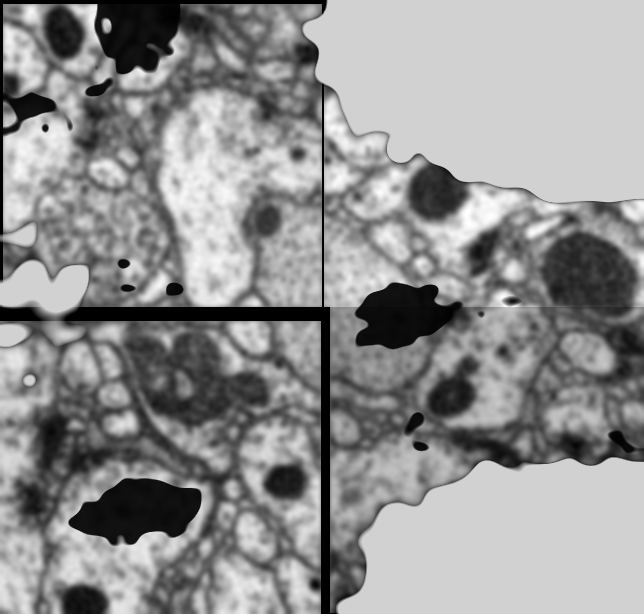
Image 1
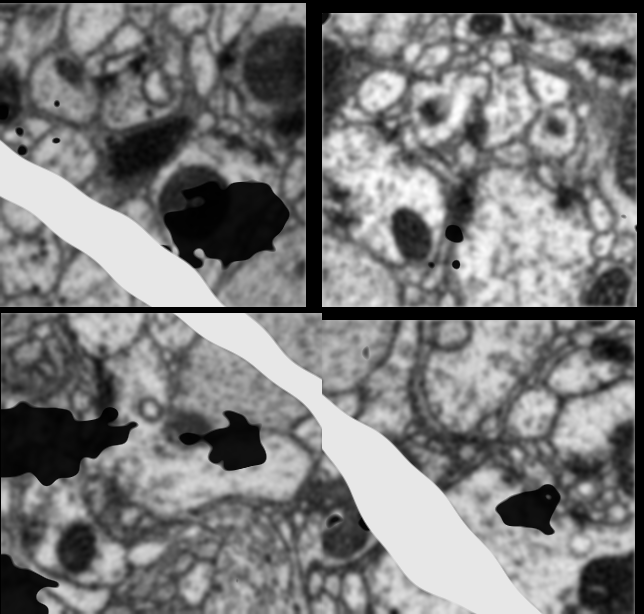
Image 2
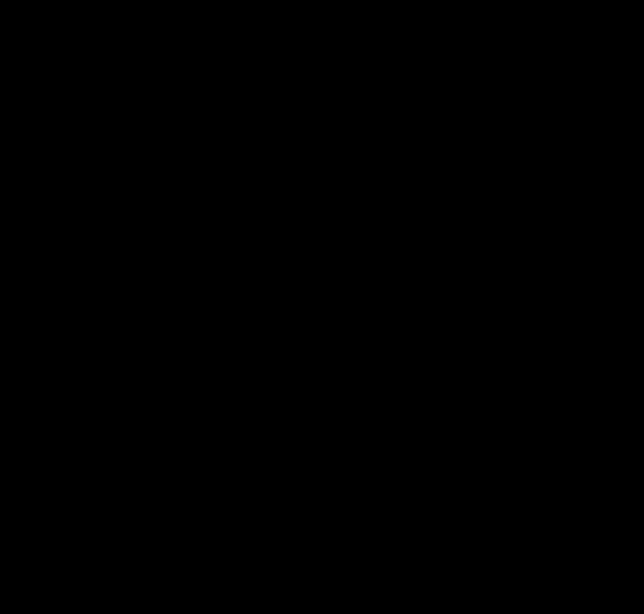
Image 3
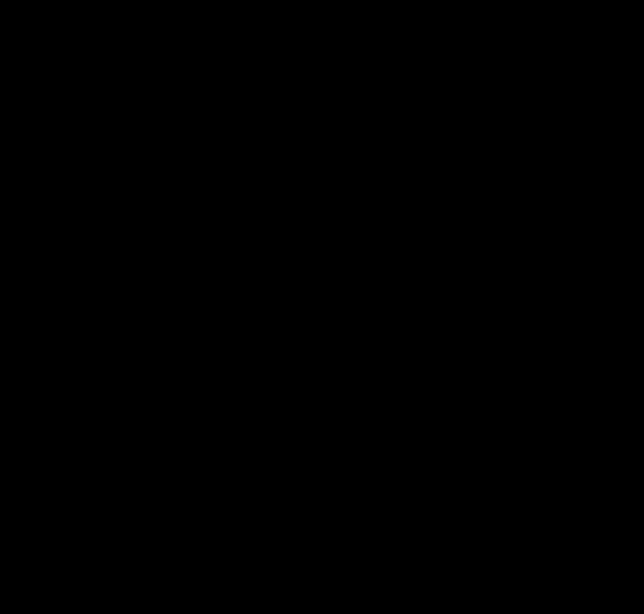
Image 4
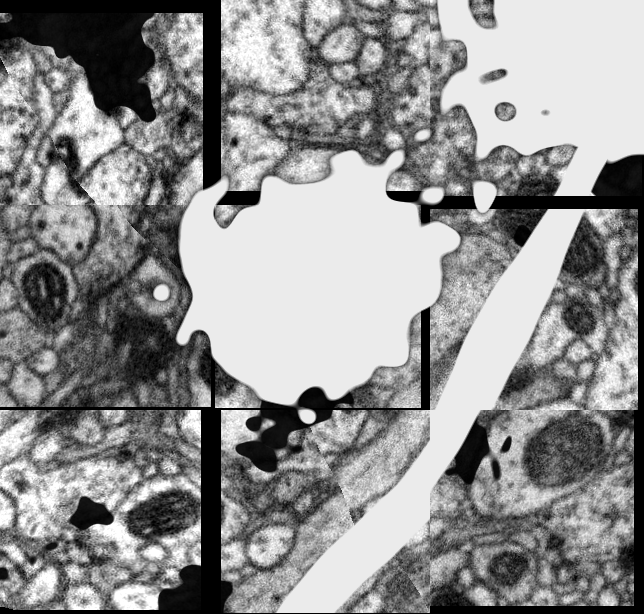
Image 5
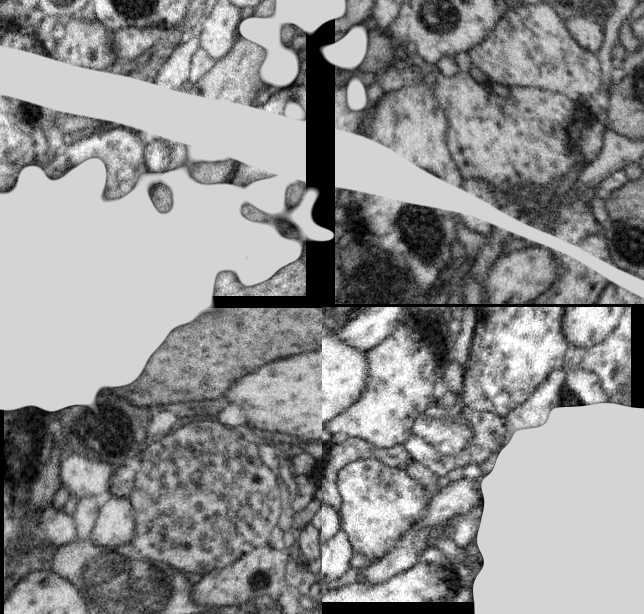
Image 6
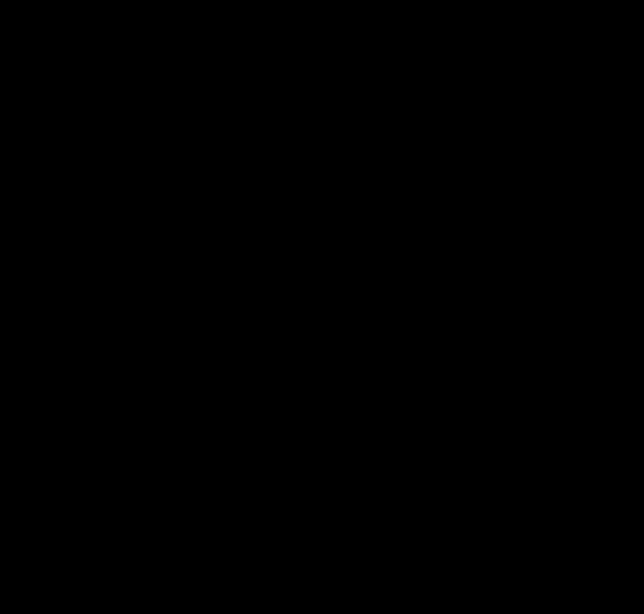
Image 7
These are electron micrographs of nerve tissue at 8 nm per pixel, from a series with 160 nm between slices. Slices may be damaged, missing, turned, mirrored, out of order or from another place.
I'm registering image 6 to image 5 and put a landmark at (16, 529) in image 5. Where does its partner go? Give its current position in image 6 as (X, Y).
(554, 7)

